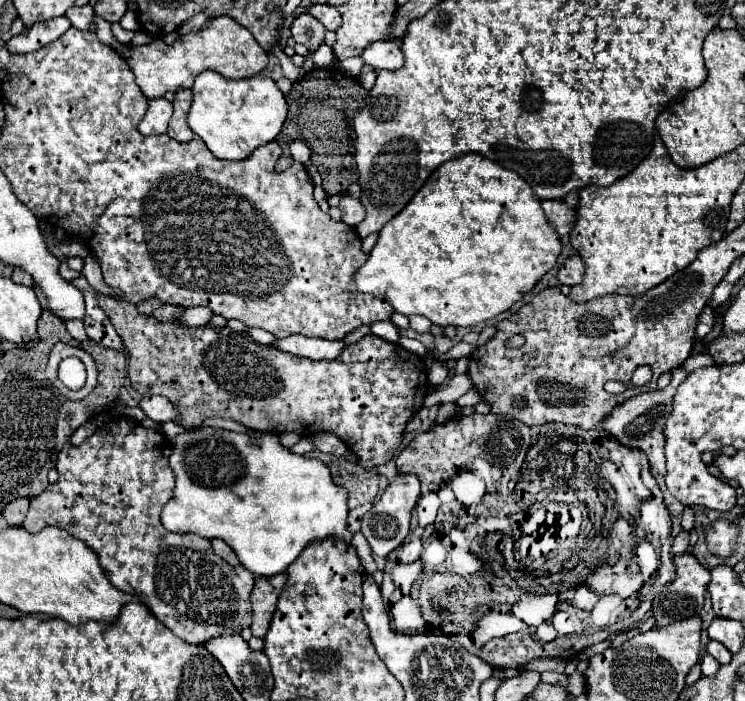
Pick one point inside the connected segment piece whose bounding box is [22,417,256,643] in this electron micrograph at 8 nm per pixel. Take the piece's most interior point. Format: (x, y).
(111, 489)

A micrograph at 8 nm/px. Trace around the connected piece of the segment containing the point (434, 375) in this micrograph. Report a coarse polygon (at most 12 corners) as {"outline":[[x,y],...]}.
{"outline":[[444,363],[436,365],[428,371],[430,383],[440,385],[448,375]]}

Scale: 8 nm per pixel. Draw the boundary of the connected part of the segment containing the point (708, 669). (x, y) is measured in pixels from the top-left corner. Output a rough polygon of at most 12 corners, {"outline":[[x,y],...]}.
{"outline":[[708,653],[702,657],[702,677],[714,677],[720,665]]}

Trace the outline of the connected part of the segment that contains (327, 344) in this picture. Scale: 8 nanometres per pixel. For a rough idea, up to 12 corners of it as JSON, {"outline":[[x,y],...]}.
{"outline":[[304,335],[278,339],[274,347],[308,359],[334,359],[342,341]]}

